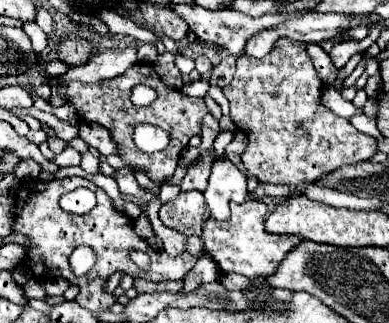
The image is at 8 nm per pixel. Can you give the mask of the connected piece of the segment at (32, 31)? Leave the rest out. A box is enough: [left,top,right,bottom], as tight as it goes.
[22,22,48,54]

